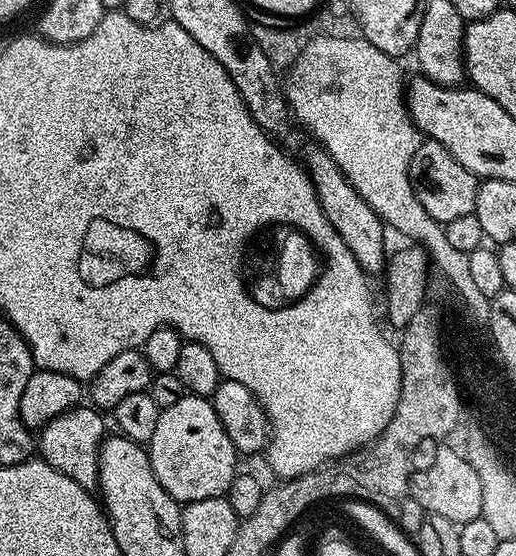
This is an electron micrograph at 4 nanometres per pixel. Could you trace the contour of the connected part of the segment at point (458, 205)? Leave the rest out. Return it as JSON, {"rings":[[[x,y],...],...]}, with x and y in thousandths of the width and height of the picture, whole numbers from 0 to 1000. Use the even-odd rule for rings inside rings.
{"rings":[[[835,252],[816,254],[810,273],[802,273],[802,288],[795,288],[795,309],[802,353],[810,353],[810,367],[826,374],[831,394],[839,401],[859,403],[888,388],[911,388],[922,381],[926,338],[930,327],[913,313],[857,259]]]}

